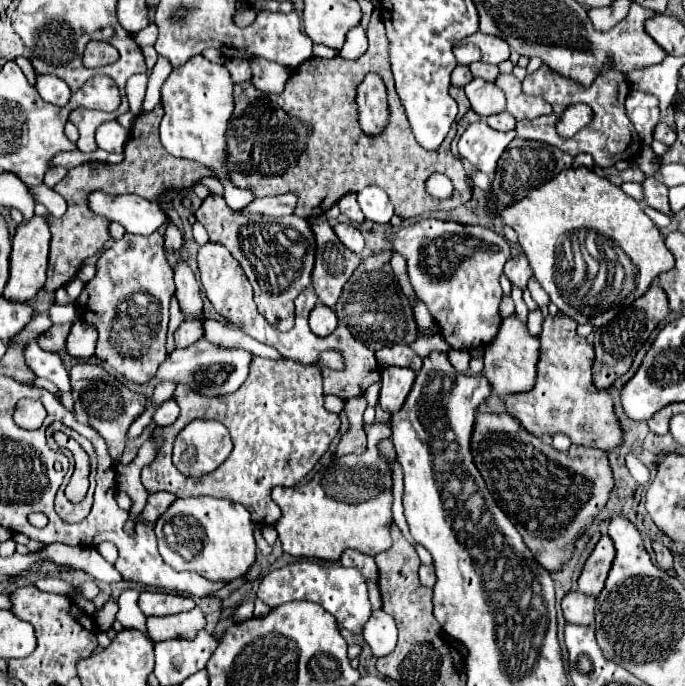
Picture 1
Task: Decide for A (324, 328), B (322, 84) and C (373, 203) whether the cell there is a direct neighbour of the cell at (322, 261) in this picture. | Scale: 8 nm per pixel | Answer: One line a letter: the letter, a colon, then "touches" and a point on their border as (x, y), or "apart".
A: touches (324, 304)
B: touches (316, 215)
C: apart

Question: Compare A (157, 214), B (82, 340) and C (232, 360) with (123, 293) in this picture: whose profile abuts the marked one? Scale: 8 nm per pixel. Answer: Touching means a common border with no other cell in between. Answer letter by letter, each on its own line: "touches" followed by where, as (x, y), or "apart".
A: touches (141, 234)
B: touches (97, 333)
C: touches (159, 366)

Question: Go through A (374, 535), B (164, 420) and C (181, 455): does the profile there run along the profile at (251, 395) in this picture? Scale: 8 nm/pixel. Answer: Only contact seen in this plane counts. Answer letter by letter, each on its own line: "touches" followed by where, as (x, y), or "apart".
A: touches (275, 502)
B: touches (177, 416)
C: touches (215, 468)

